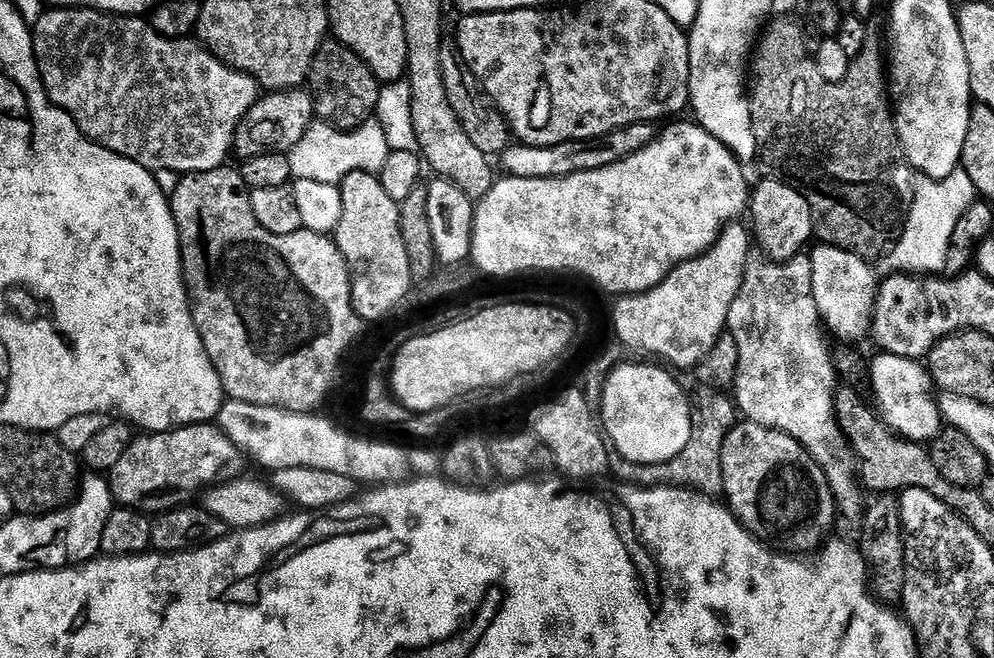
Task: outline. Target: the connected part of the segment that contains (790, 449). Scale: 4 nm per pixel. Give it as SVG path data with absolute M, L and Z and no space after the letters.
M737 422L730 434L726 434L726 442L722 442L720 457L724 479L723 499L742 527L765 548L789 558L804 558L807 552L815 553L829 539L828 531L838 521L836 499L818 462L794 438L760 424Z

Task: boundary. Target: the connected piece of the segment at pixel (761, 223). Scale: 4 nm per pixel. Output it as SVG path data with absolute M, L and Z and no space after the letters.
M779 178L767 179L762 181L757 188L755 185L751 189L750 217L752 216L752 224L750 223L750 228L754 233L754 240L759 251L761 248L768 255L765 257L769 261L784 264L787 260L801 255L809 247L808 239L810 241L813 239L812 207L808 199L791 184L786 184Z

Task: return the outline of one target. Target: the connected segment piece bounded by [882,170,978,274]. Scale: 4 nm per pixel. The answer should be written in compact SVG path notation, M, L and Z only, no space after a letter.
M957 170L941 180L920 178L915 181L912 193L912 209L908 220L904 224L904 233L892 245L890 251L883 257L887 271L892 274L940 274L946 266L946 254L950 250L950 237L954 235L954 226L958 226L958 218L970 210L972 204L977 203L978 193L974 182L970 182L970 174Z

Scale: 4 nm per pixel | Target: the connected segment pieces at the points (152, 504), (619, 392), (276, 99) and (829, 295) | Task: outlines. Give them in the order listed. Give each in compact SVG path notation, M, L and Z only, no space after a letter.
M215 423L185 424L182 428L170 428L167 432L140 434L133 439L132 445L114 462L111 472L107 473L108 486L112 490L112 499L121 508L131 508L133 512L159 514L171 512L181 507L191 496L201 493L229 480L238 480L245 475L246 457L234 442Z
M625 362L617 367L607 378L598 412L611 447L635 464L666 464L689 444L691 401L670 375L656 366Z
M307 90L269 91L261 95L256 105L242 118L232 137L232 152L240 155L241 161L258 158L262 154L290 153L301 142L302 136L314 123L312 94Z
M820 244L811 249L812 269L814 270L814 302L818 302L820 319L829 333L837 336L840 342L856 342L872 331L872 312L876 309L876 293L878 278L872 273L873 265L858 254L850 254L846 250L838 250L829 244Z

